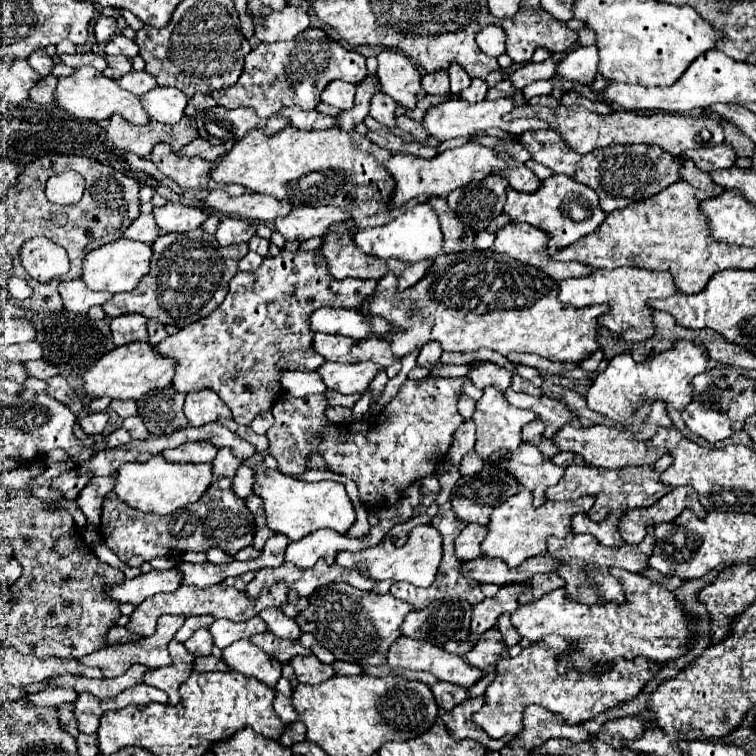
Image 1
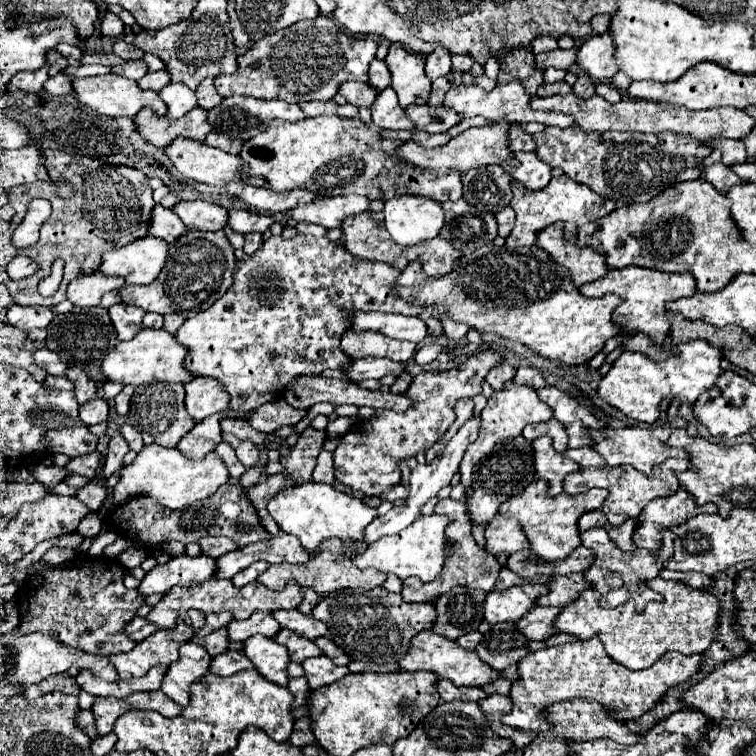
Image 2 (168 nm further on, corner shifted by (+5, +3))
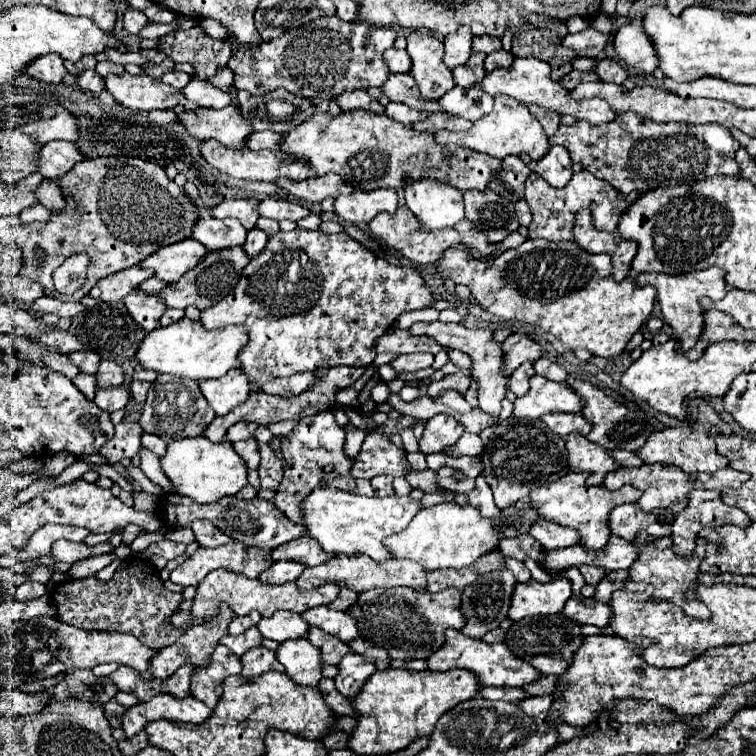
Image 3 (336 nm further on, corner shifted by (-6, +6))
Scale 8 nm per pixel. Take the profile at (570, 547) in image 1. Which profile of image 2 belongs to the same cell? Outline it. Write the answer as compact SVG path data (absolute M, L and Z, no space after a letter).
M595 529L595 531L581 533L581 539L583 539L585 547L597 551L597 563L593 563L593 567L589 571L585 571L583 575L587 577L587 581L593 581L595 589L600 594L603 594L603 597L601 597L602 607L617 607L617 605L625 605L627 601L634 601L635 605L637 605L637 611L645 611L645 605L649 601L661 601L663 599L663 595L651 591L645 583L649 579L657 577L659 571L663 569L665 559L669 559L673 555L673 539L675 539L675 535L669 533L669 537L665 541L665 547L659 551L659 555L653 553L653 551L647 551L647 549L623 552L611 541L611 537L609 537L609 533L605 529Z

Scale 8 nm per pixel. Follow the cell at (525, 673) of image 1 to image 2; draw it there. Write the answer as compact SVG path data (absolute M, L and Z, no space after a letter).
M597 637L587 641L555 645L543 651L535 651L521 659L521 679L513 681L509 695L513 699L513 713L505 715L503 723L523 731L549 731L551 723L545 717L541 717L541 713L553 703L569 701L575 697L595 699L609 707L609 711L621 711L617 719L637 721L641 715L645 715L657 703L661 703L671 687L689 681L701 667L703 653L695 653L689 657L681 653L669 653L663 659L659 659L653 667L647 667L643 671L629 671L605 653L603 643Z

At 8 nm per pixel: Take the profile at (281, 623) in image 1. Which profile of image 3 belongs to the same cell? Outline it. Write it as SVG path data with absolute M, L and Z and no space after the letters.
M320 606L320 608L310 608L308 612L304 612L302 618L310 626L318 626L330 636L338 636L338 640L350 642L358 638L358 626L354 618L348 616L346 612L338 612L338 610L330 610L328 606Z

